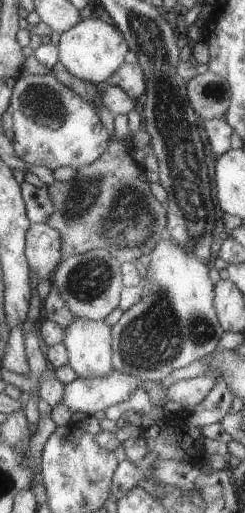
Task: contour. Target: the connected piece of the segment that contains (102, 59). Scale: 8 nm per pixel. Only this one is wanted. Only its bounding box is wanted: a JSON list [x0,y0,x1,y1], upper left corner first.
[57,17,128,85]

